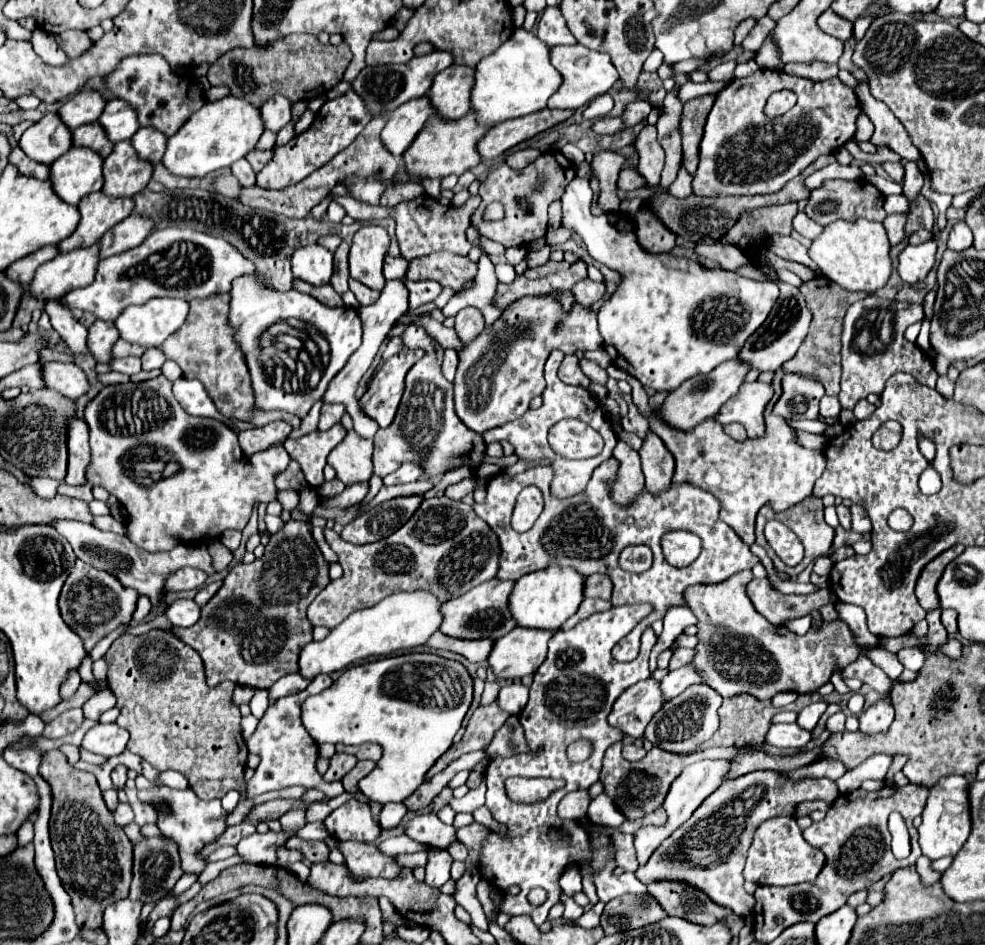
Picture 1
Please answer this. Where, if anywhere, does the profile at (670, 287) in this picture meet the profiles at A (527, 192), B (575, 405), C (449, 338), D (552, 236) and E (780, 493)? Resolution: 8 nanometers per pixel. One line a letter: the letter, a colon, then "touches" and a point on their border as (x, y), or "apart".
A: touches (566, 186)
B: apart
C: touches (598, 329)
D: touches (570, 230)
E: touches (629, 373)

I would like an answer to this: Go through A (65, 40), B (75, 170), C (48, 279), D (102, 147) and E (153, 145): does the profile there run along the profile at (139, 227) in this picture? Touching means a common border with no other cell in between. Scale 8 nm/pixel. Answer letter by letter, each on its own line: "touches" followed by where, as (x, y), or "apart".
A: apart
B: apart
C: touches (98, 251)
D: apart
E: apart

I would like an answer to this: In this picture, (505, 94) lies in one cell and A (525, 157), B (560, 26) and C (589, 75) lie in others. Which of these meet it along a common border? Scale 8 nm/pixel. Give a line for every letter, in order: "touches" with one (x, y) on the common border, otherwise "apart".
A: apart
B: touches (542, 41)
C: touches (558, 73)

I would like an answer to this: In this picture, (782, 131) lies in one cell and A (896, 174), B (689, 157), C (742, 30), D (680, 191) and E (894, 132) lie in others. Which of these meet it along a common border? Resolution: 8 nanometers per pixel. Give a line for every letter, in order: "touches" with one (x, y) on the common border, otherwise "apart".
A: apart
B: touches (702, 134)
C: apart
D: touches (692, 184)
E: touches (858, 101)

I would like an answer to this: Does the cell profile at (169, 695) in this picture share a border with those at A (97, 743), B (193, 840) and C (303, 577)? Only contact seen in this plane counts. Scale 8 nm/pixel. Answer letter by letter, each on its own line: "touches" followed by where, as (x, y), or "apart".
A: touches (126, 731)
B: touches (201, 797)
C: touches (201, 660)

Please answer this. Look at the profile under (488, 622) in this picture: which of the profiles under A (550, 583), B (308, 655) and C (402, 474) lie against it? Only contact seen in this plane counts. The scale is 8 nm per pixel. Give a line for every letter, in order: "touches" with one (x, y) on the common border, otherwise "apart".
A: touches (508, 608)
B: touches (440, 615)
C: apart

